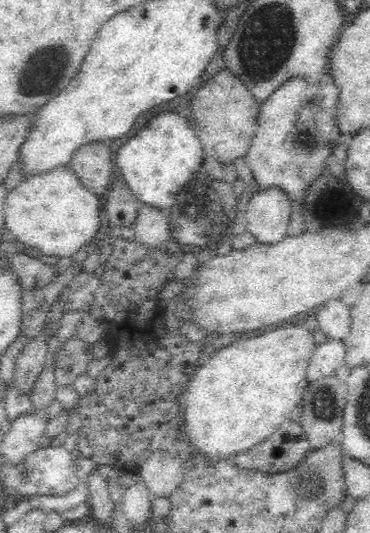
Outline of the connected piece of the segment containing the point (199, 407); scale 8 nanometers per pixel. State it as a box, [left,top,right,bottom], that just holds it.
[186,321,317,458]

